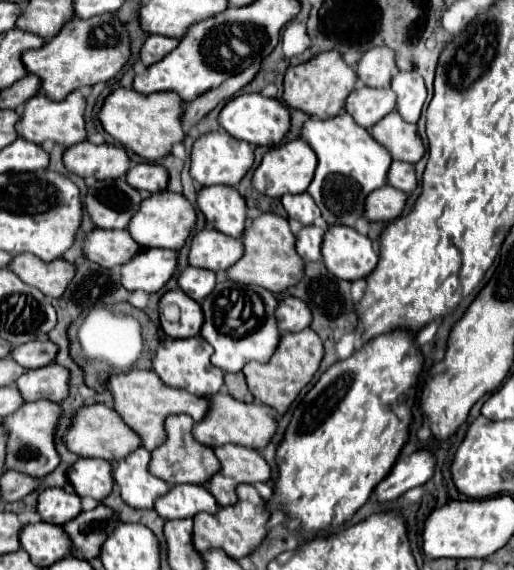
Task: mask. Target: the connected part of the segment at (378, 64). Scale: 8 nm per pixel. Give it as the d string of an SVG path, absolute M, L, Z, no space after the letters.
M371 48L359 60L359 80L371 88L387 88L395 72L395 52L391 48Z

